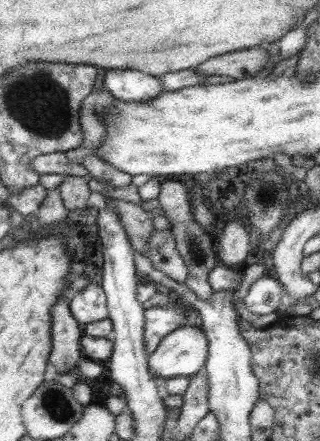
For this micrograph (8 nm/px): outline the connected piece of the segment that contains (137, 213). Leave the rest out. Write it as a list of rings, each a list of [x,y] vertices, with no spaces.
[[[103,197],[103,201],[107,207],[113,207],[114,214],[122,220],[133,250],[148,256],[147,237],[153,231],[151,221],[154,214],[144,212],[140,206],[126,201],[113,200],[113,198],[108,197]]]

